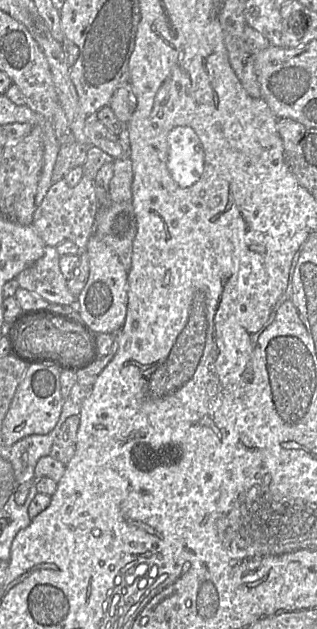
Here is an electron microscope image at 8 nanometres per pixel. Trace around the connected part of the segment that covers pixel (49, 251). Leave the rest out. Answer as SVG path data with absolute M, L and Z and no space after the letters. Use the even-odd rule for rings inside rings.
M46 245L44 254L17 276L19 287L59 306L74 306L76 298L67 287L56 247Z

